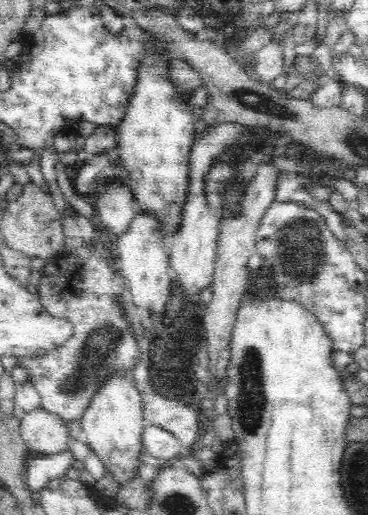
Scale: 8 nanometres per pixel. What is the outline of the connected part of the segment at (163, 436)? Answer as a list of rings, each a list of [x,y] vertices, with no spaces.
[[[144,426],[141,444],[143,452],[166,463],[177,462],[183,454],[180,440],[168,430],[158,426]]]

